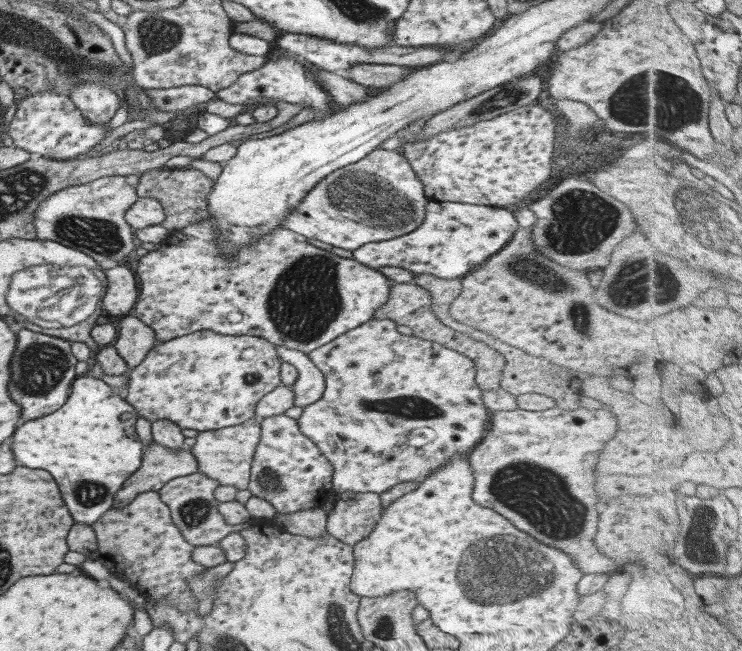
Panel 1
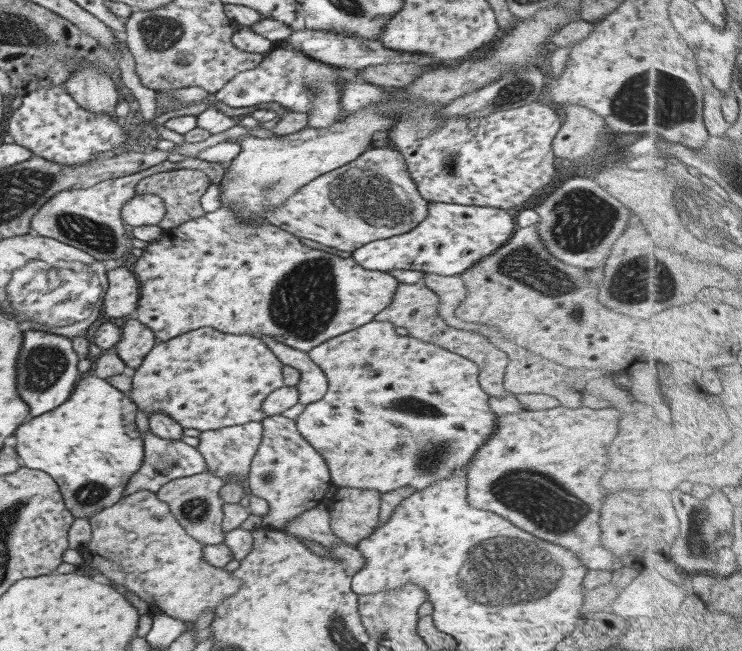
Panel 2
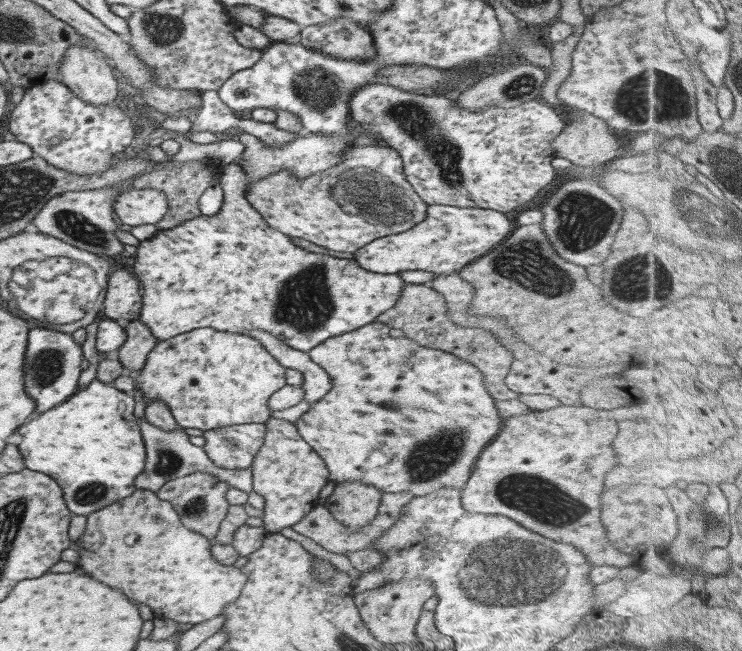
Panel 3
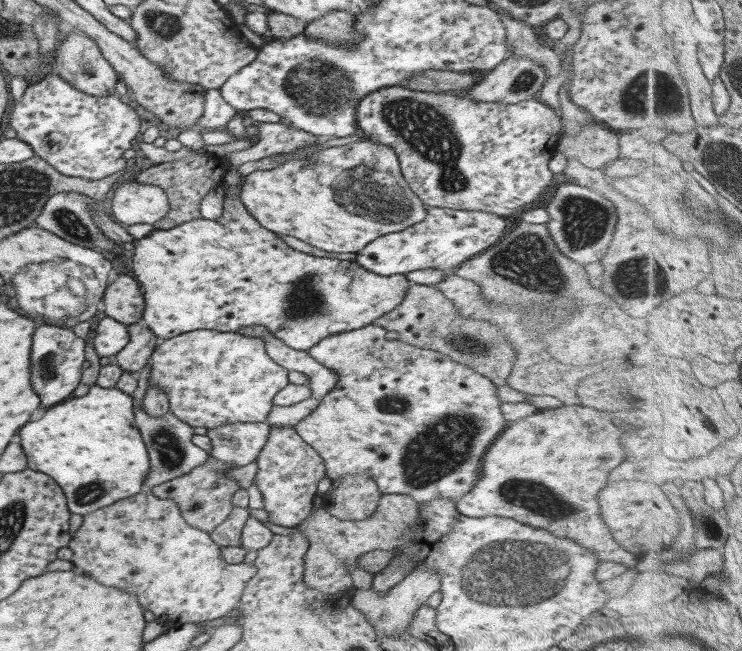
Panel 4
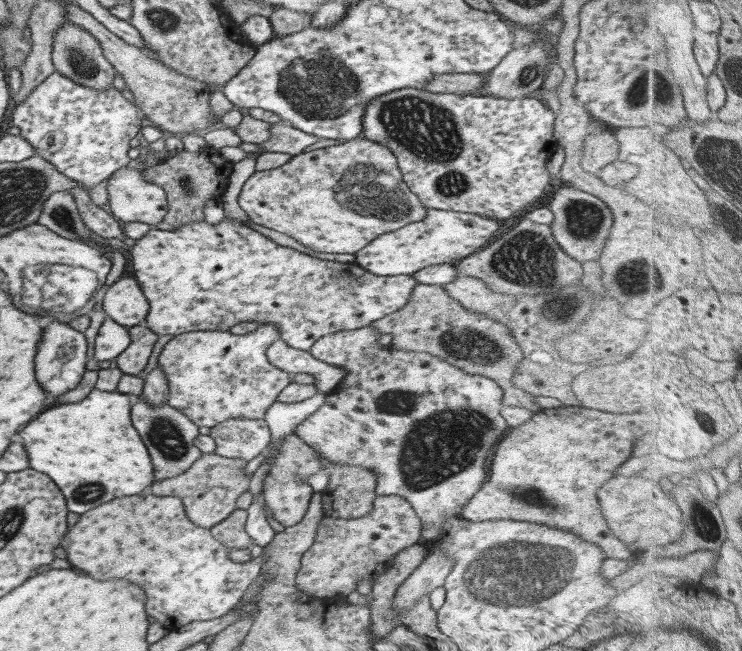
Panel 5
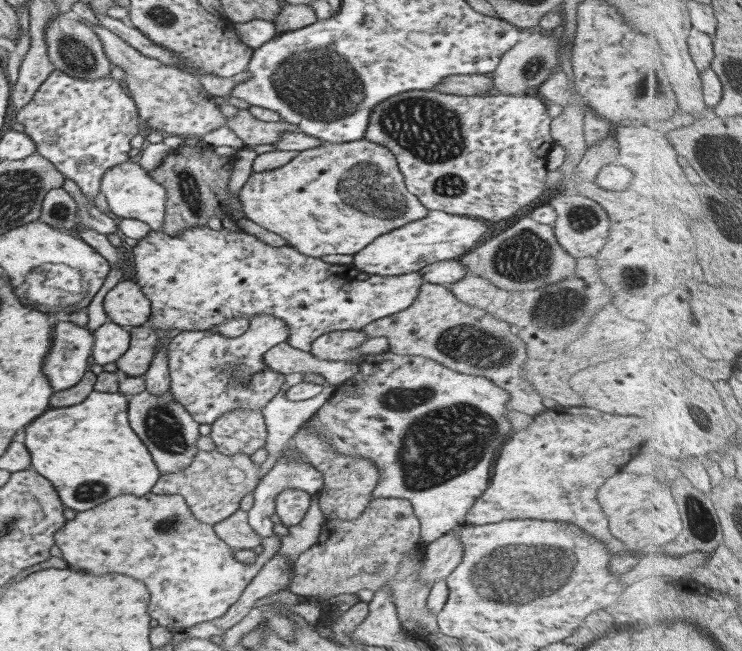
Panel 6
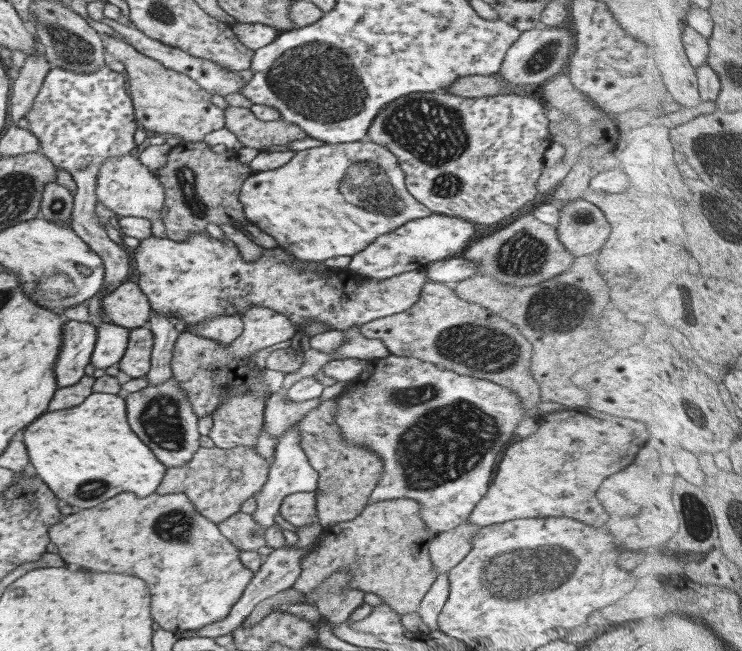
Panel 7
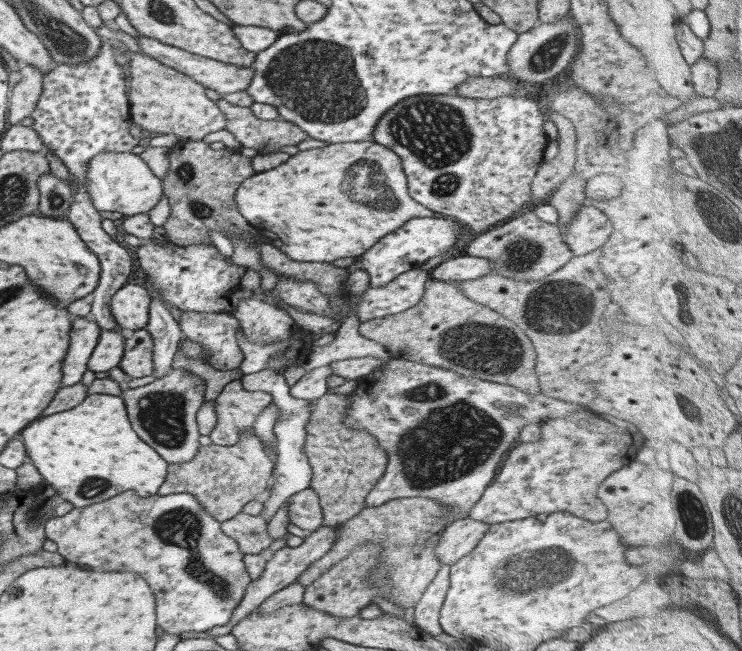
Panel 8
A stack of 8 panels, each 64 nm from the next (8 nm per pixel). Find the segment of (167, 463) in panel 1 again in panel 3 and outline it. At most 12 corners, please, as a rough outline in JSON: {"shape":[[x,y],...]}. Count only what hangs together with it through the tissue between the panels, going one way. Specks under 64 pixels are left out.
{"shape":[[138,422],[145,449],[137,489],[205,472],[247,494],[252,471],[223,470],[183,427]]}

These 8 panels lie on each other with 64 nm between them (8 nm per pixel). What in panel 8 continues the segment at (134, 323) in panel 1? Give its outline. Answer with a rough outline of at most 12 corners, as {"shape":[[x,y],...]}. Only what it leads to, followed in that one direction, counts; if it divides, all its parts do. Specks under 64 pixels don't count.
{"shape":[[126,333],[118,368],[132,379],[154,372],[152,339]]}

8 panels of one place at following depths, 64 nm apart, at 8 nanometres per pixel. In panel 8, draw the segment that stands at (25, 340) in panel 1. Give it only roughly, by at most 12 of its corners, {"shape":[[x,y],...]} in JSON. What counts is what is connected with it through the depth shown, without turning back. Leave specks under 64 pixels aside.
{"shape":[[90,317],[71,318],[63,362],[65,387],[79,383],[100,328]]}

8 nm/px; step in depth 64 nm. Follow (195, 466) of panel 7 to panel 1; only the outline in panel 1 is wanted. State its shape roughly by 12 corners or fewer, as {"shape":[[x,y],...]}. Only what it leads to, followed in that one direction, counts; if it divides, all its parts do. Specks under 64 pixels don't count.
{"shape":[[197,472],[157,491],[173,525],[195,547],[257,522],[225,524],[218,486]]}

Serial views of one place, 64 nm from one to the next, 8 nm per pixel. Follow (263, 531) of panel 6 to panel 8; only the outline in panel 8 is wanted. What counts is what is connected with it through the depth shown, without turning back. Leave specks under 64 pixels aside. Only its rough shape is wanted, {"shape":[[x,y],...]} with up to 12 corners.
{"shape":[[247,374],[246,391],[265,391],[278,407],[269,496],[271,519],[289,496],[309,491],[305,424],[313,402],[292,398],[283,376]]}

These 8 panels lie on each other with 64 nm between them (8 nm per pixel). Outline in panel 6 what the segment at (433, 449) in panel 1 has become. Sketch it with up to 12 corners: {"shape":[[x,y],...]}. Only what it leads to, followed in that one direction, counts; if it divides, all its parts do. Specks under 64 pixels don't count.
{"shape":[[363,330],[301,427],[378,469],[427,543],[465,523],[512,434],[509,393]]}

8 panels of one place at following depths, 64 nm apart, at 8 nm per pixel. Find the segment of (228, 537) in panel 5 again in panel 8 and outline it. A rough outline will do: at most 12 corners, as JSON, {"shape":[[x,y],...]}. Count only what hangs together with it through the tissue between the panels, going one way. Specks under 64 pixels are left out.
{"shape":[[241,512],[219,526],[243,554],[261,554],[272,542],[267,521]]}

